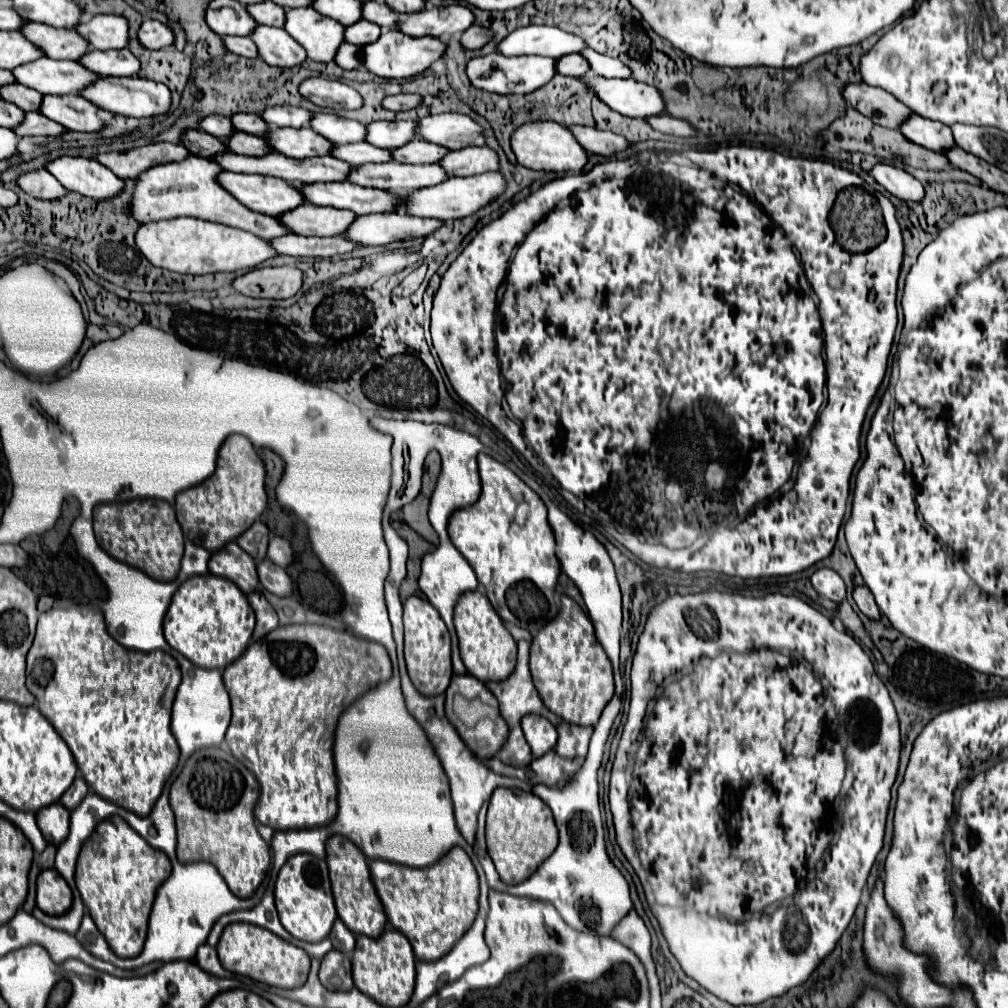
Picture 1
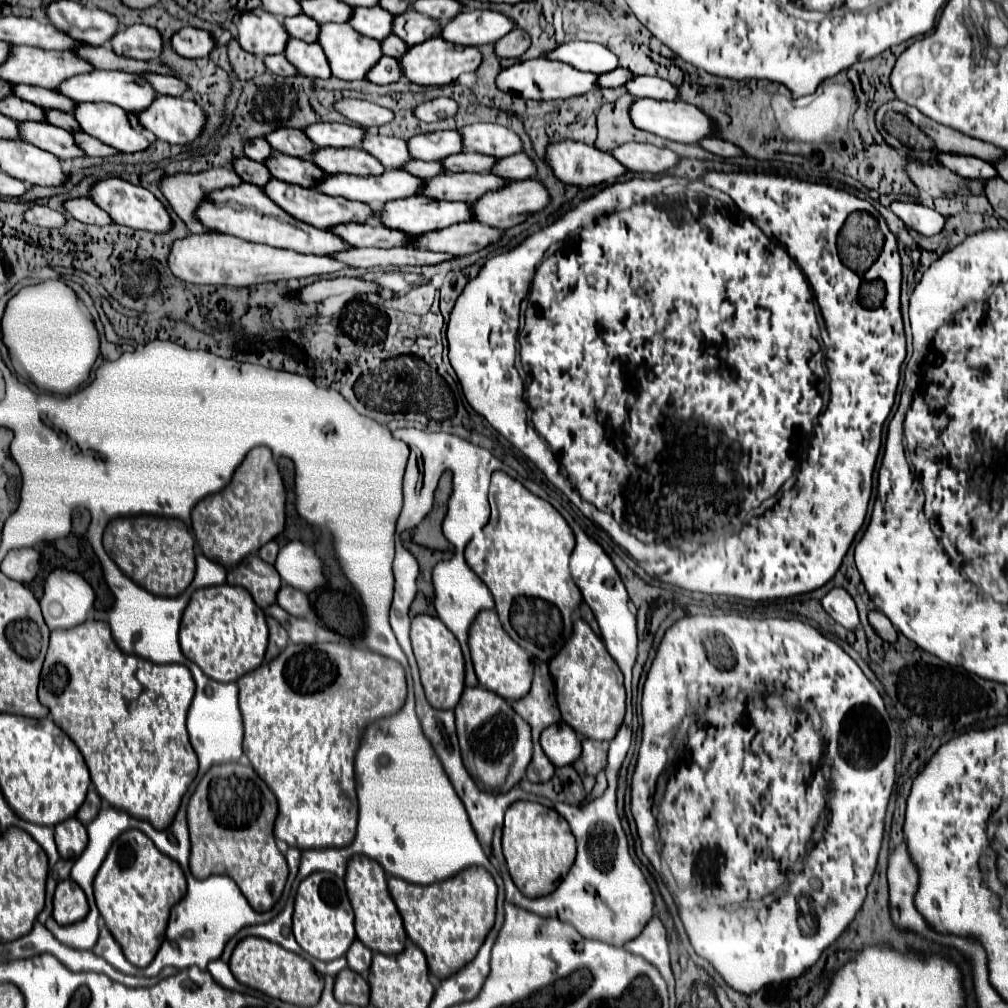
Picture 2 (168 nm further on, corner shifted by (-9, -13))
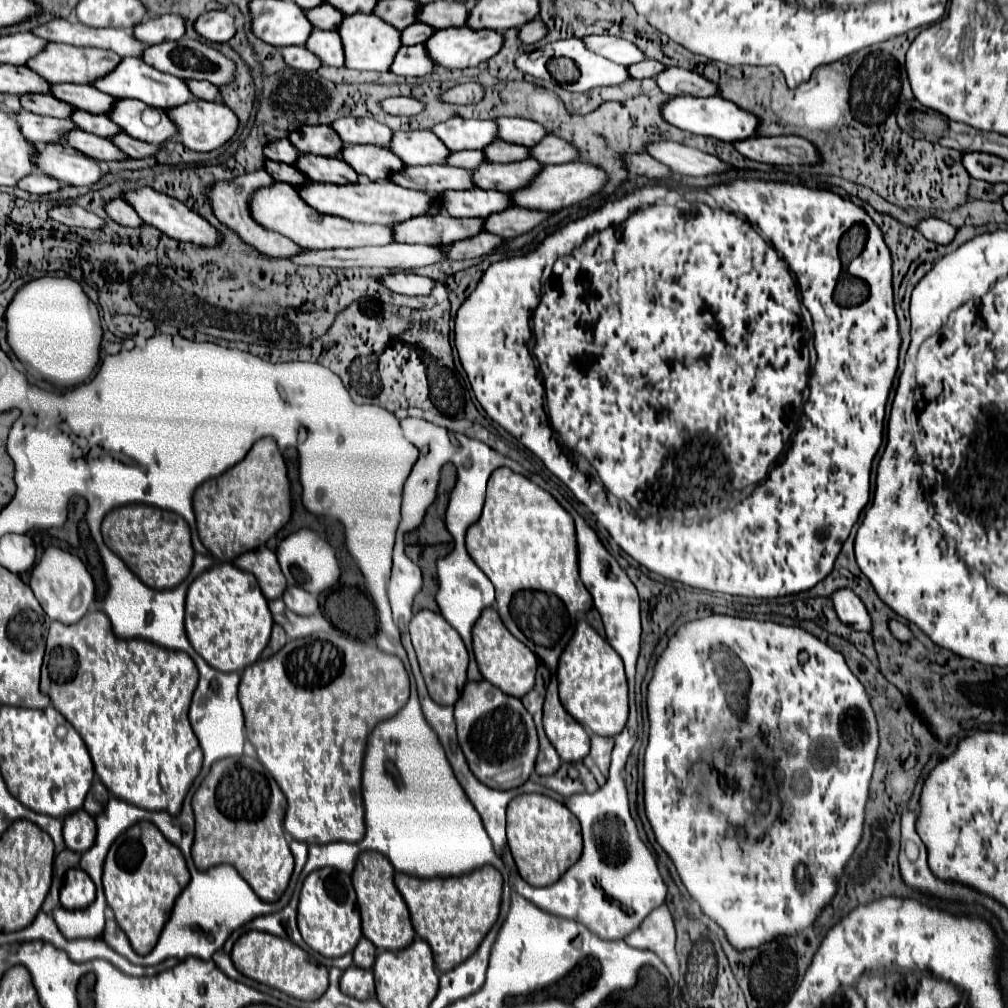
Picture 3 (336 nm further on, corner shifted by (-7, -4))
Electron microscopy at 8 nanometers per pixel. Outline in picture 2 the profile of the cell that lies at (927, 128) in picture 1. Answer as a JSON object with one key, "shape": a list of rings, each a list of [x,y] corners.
{"shape":[[[939,152],[937,154],[937,160],[953,170],[955,174],[963,176],[963,178],[979,178],[979,180],[987,180],[991,176],[997,176],[995,174],[995,168],[981,160],[981,158],[975,158],[975,156],[965,156],[965,154],[951,154],[951,152]]]}

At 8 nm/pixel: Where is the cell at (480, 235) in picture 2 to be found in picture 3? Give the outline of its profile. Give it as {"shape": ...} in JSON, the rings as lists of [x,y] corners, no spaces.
{"shape":[[[513,207],[513,209],[507,209],[505,213],[495,213],[493,217],[489,217],[487,219],[489,225],[485,225],[485,231],[511,239],[511,237],[519,237],[519,235],[535,229],[549,217],[551,217],[551,213],[545,213],[545,211]]]}

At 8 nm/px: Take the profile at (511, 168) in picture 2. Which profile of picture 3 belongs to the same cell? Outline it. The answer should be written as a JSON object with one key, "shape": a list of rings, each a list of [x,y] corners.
{"shape":[[[555,135],[545,137],[545,141],[541,141],[541,145],[533,147],[533,157],[543,163],[567,163],[567,161],[577,161],[581,157],[579,149],[565,139],[559,139]]]}

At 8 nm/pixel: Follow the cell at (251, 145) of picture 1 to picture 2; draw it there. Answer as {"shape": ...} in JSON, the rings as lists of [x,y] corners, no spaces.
{"shape":[[[279,152],[271,154],[263,164],[267,166],[273,178],[289,184],[299,184],[305,188],[311,188],[319,178],[323,178],[323,170],[319,170],[313,162]]]}

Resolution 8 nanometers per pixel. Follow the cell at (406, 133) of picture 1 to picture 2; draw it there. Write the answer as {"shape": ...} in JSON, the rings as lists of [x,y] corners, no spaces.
{"shape":[[[457,130],[419,134],[407,140],[407,150],[415,160],[439,160],[449,154],[461,152],[461,138]]]}

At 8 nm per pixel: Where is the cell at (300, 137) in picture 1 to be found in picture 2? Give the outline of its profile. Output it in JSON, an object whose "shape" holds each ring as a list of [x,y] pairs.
{"shape":[[[317,148],[313,152],[313,162],[317,168],[321,168],[325,174],[381,174],[383,166],[371,158],[371,154],[359,150],[359,148]]]}

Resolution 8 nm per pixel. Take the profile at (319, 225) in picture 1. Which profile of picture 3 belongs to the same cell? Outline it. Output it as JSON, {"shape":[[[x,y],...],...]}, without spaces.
{"shape":[[[437,213],[429,217],[415,217],[413,221],[405,221],[401,225],[395,225],[397,229],[397,241],[399,243],[425,243],[425,245],[449,245],[455,241],[463,241],[469,237],[475,237],[483,231],[485,219],[457,219],[449,213]]]}

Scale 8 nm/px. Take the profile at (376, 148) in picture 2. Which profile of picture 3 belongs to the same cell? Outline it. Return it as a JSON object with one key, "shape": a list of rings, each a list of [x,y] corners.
{"shape":[[[397,131],[393,135],[393,145],[389,145],[393,153],[397,153],[407,165],[443,165],[447,163],[447,157],[453,153],[433,131]]]}

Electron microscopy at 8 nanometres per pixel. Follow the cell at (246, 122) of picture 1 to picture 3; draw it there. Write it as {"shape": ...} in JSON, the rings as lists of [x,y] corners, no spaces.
{"shape":[[[305,125],[305,129],[299,129],[297,133],[291,133],[289,139],[301,153],[311,153],[311,155],[321,155],[321,157],[337,157],[343,151],[343,141],[331,129],[329,125]]]}

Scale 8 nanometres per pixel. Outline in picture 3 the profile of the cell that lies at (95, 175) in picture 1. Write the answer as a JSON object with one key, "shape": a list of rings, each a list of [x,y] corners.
{"shape":[[[143,187],[143,189],[137,189],[137,191],[125,193],[123,199],[129,201],[137,209],[137,213],[141,213],[141,219],[145,223],[161,229],[165,235],[169,235],[177,241],[193,243],[193,245],[199,245],[199,247],[217,247],[223,241],[223,235],[209,221],[205,221],[201,215],[197,215],[185,203],[181,203],[181,201],[169,197],[169,195],[163,195],[163,193],[159,193],[151,187]]]}

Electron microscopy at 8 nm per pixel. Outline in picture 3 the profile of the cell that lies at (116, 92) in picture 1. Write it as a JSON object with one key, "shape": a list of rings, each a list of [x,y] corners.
{"shape":[[[193,99],[189,101],[189,105],[179,105],[177,109],[171,109],[167,113],[169,117],[173,117],[173,121],[177,121],[177,127],[181,129],[179,141],[193,151],[215,151],[223,147],[237,133],[237,127],[239,127],[237,115],[223,103]]]}

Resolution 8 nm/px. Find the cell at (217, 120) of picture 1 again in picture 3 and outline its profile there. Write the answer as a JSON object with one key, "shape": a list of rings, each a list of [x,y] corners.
{"shape":[[[279,139],[279,141],[269,143],[269,145],[265,147],[265,155],[267,155],[271,161],[295,165],[301,153],[297,151],[297,147],[295,147],[289,139]]]}

